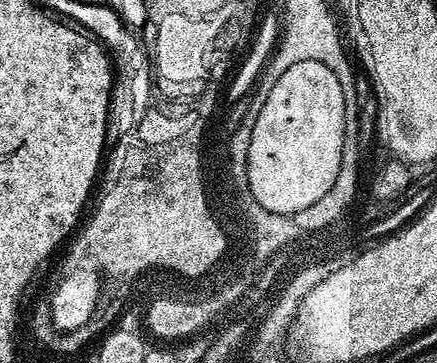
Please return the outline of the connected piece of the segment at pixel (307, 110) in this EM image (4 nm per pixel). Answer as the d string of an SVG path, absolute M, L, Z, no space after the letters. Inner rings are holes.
M301 61L288 67L264 99L248 146L248 183L260 205L287 215L312 207L336 183L345 134L346 108L340 79L324 63Z

